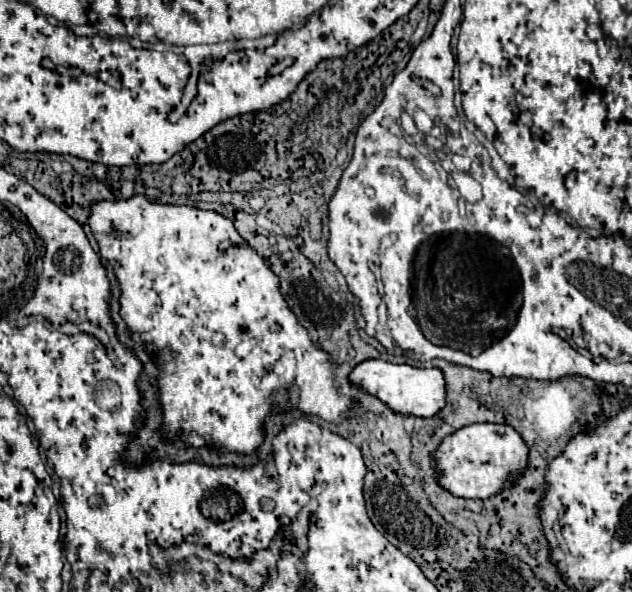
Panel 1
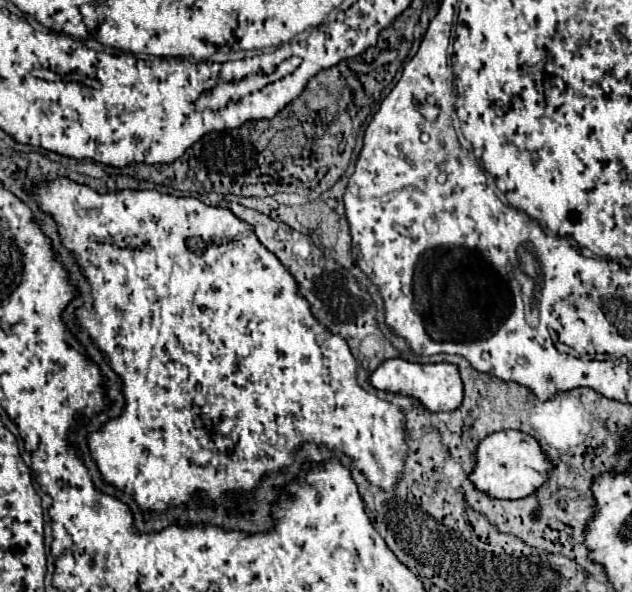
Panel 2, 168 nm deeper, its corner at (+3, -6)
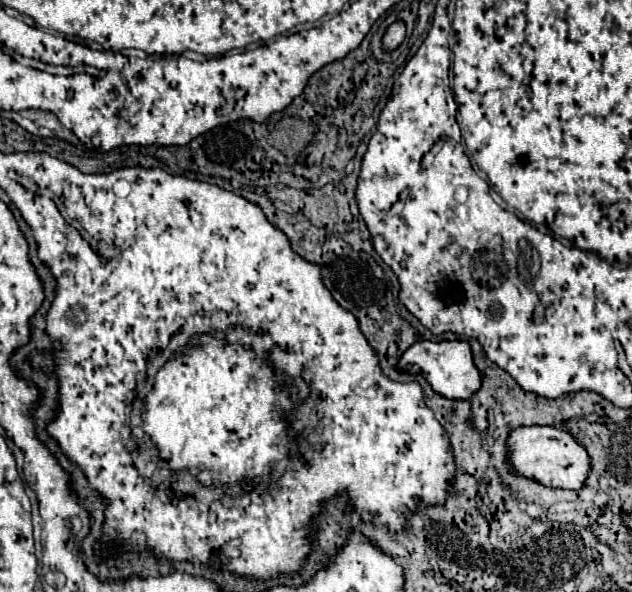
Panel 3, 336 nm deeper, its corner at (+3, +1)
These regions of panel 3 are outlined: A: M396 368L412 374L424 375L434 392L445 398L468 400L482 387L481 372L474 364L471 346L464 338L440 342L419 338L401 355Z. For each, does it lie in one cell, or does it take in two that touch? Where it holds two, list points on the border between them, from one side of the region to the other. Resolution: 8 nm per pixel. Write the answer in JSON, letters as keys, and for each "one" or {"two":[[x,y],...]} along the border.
{"A":"one"}

